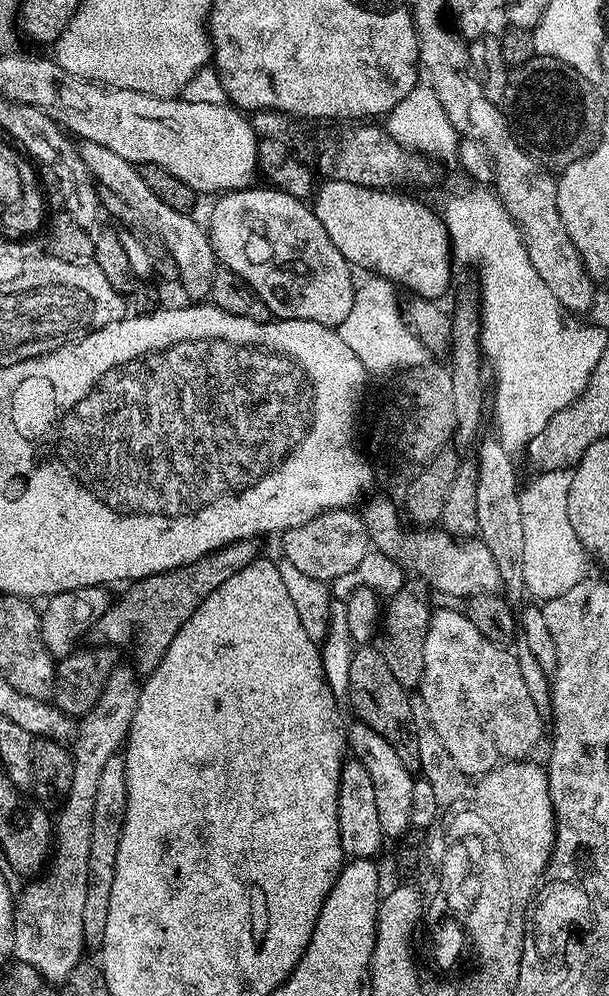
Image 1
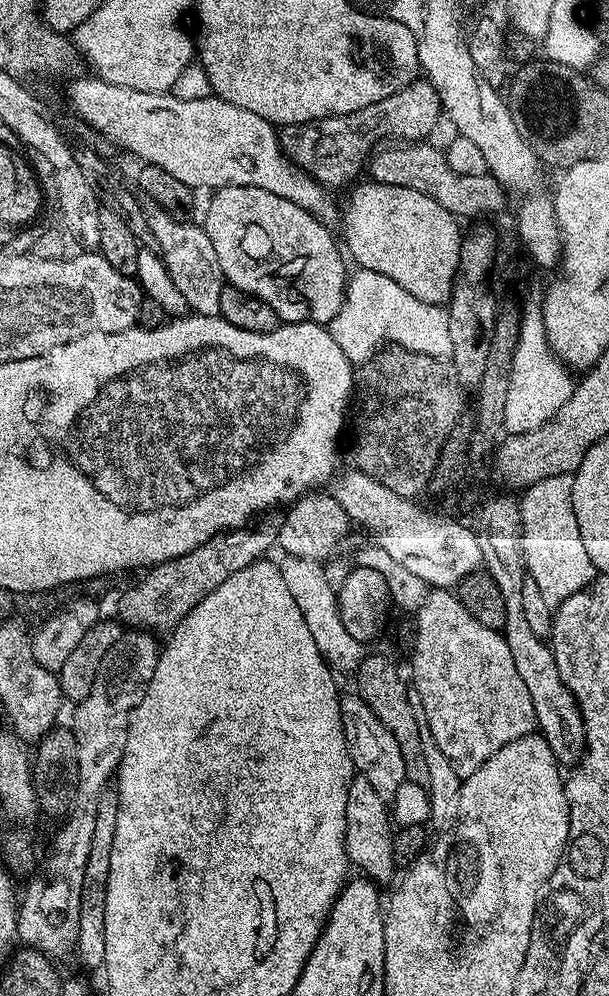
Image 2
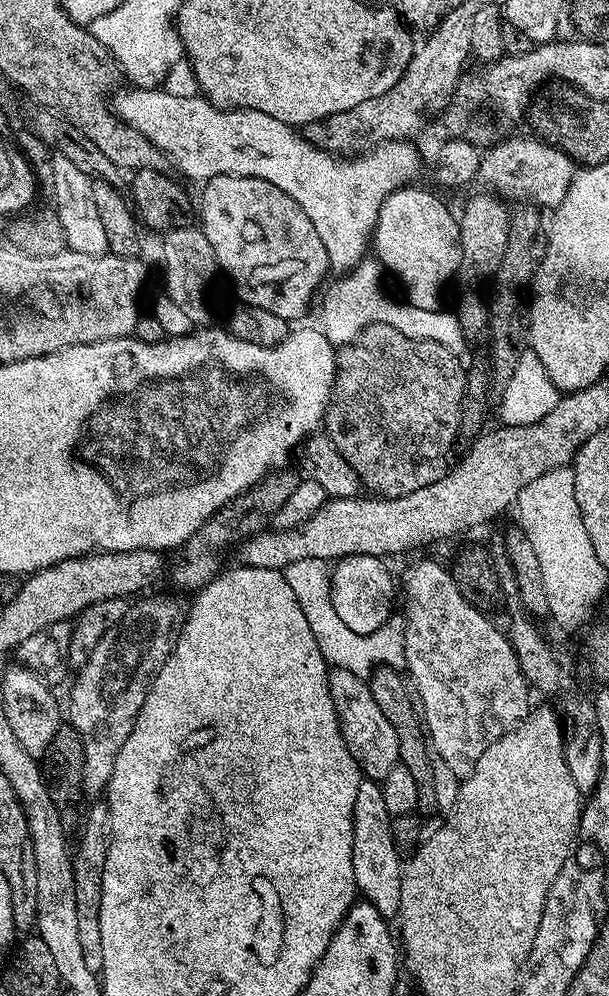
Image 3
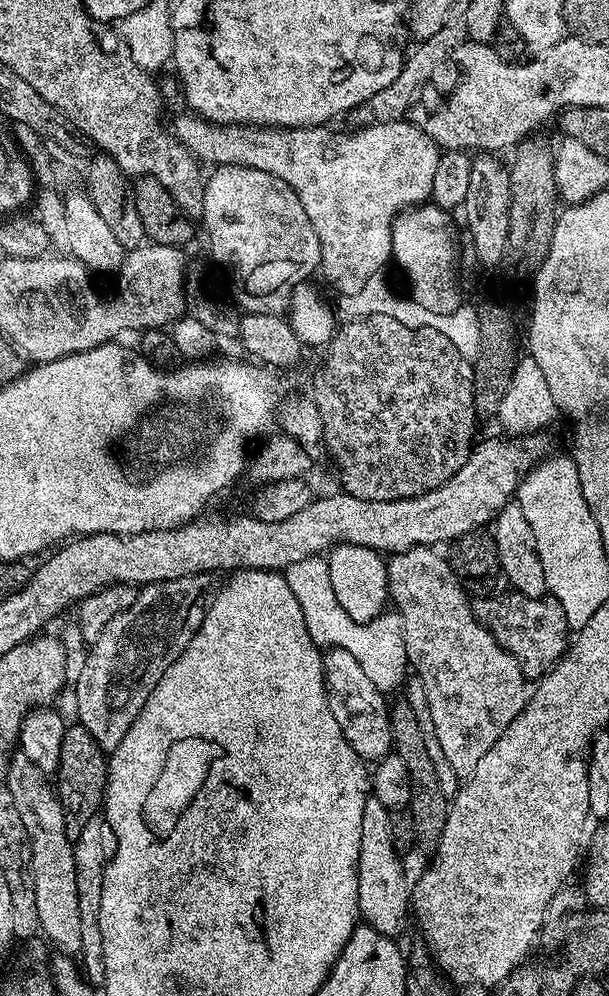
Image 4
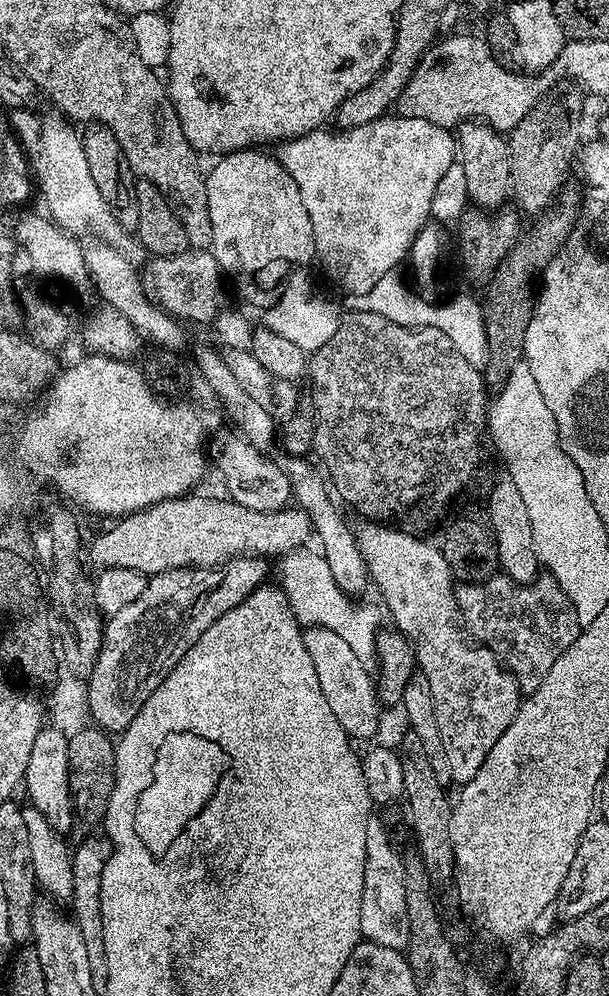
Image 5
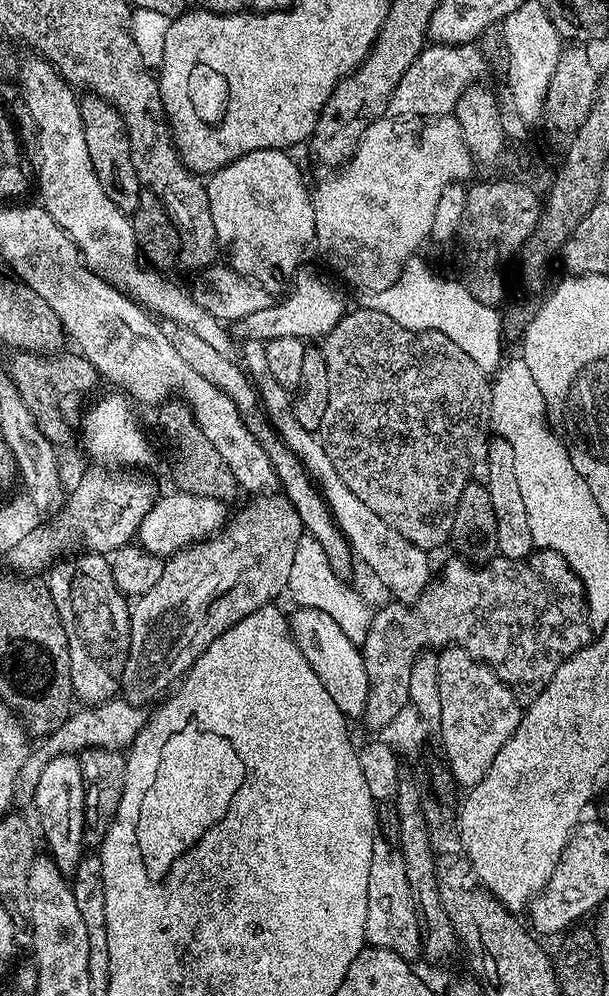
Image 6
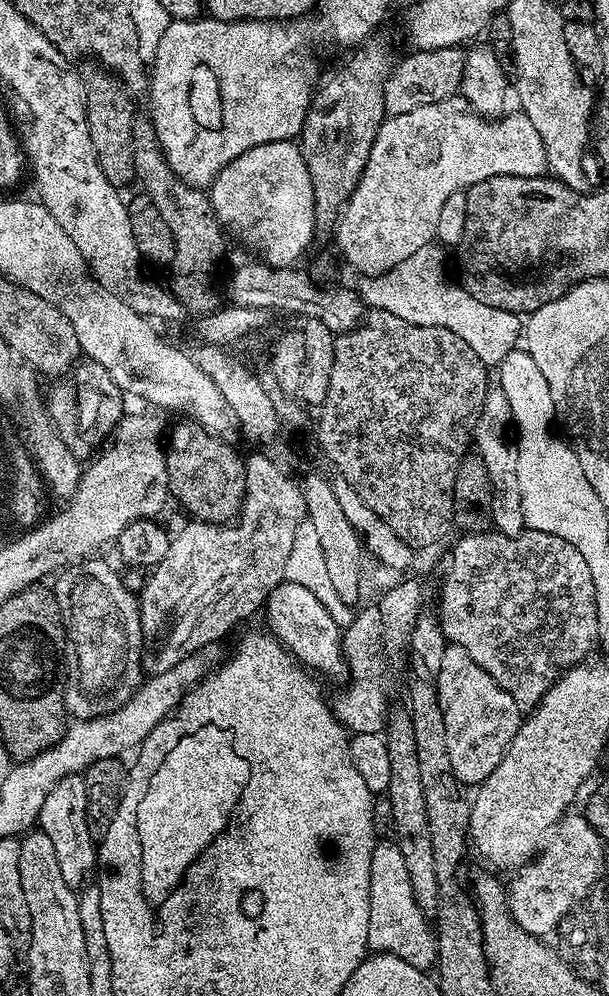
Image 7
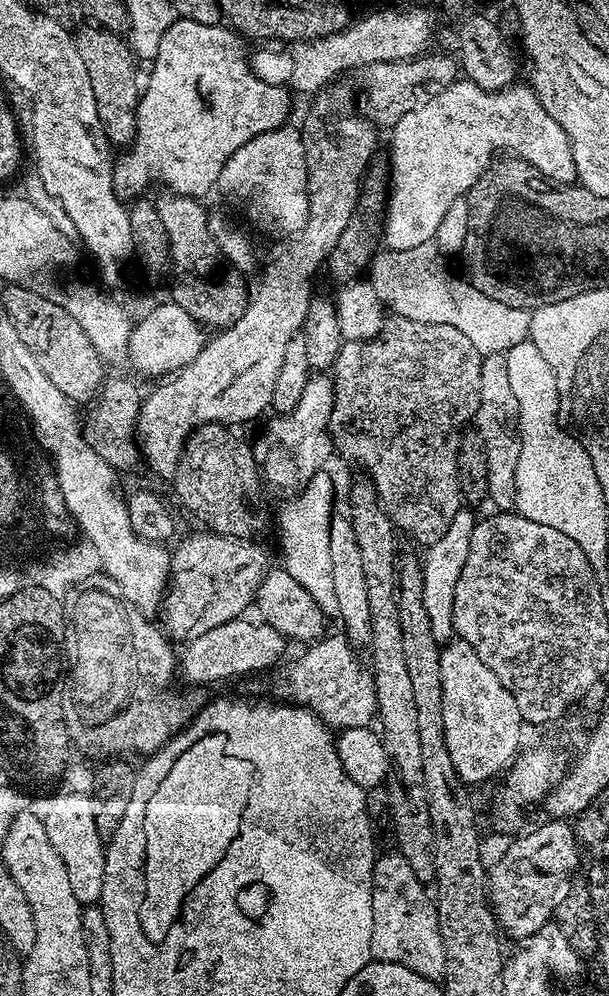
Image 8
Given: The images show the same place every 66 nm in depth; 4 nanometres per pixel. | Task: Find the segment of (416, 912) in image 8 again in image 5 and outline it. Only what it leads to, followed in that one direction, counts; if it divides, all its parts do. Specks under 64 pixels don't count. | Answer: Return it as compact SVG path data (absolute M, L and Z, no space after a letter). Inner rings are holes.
M373 818L366 826L366 874L362 878L360 935L367 943L404 950L410 942L410 914L406 914L404 856L396 853L387 830L378 820Z

